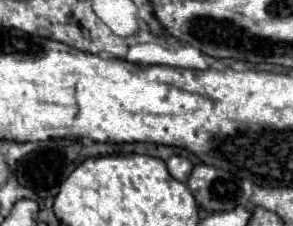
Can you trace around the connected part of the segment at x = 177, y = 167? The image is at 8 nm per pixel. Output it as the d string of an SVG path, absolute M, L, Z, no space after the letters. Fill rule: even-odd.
M171 156L171 158L167 160L167 168L169 168L169 172L171 172L171 176L173 176L175 180L187 182L187 178L189 178L189 174L191 174L191 170L193 170L193 164L191 164L191 160L185 158L185 156Z

